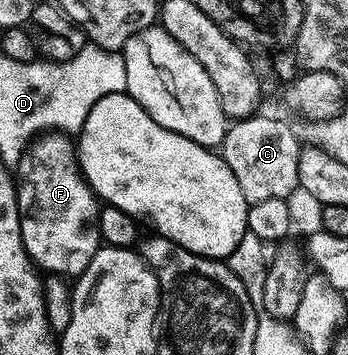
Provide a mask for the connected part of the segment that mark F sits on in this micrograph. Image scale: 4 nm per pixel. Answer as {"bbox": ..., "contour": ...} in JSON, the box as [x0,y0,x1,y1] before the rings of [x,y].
{"bbox":[16,133,100,275],"contour":[[[66,133],[37,136],[23,151],[16,175],[30,190],[30,207],[19,206],[18,216],[20,237],[34,266],[54,275],[81,275],[100,246],[100,200],[82,175],[75,140]]]}

